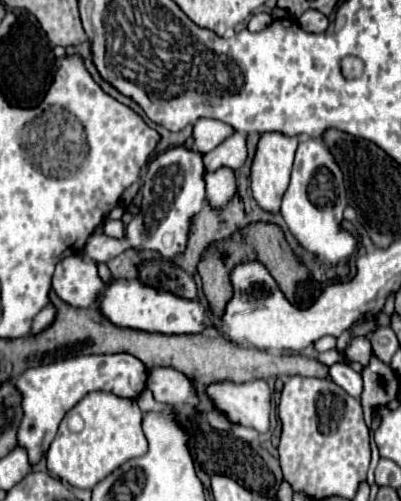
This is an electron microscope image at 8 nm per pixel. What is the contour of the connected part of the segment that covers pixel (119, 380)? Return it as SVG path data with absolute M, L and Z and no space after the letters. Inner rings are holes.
M128 353L118 355L74 355L66 361L26 369L16 379L16 389L22 393L22 421L18 425L18 447L26 449L30 463L36 465L48 451L62 417L90 391L106 391L116 397L136 399L146 387L146 367Z

